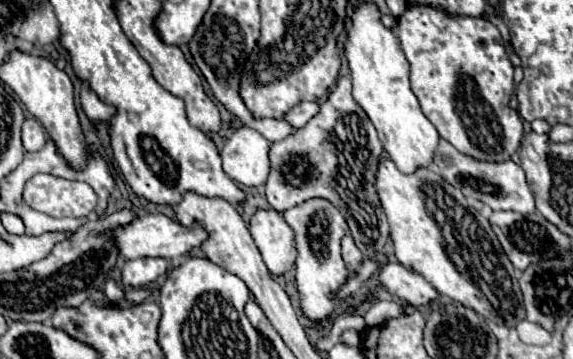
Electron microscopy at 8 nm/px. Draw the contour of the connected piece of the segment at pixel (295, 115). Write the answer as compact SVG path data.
M298 103L292 111L288 111L284 115L284 119L292 125L292 127L304 127L304 123L308 123L308 119L312 119L312 115L316 115L316 111L320 111L318 103Z

